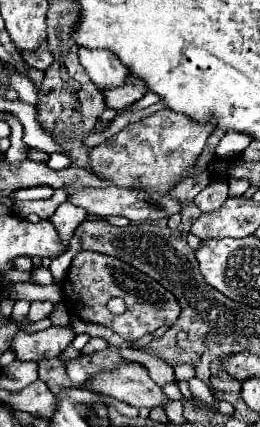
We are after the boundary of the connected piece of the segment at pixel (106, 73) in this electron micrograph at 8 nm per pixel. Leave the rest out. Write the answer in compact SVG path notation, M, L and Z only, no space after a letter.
M80 48L78 50L78 58L80 58L80 64L84 66L86 74L92 78L92 82L100 90L120 88L128 80L128 70L108 50Z

